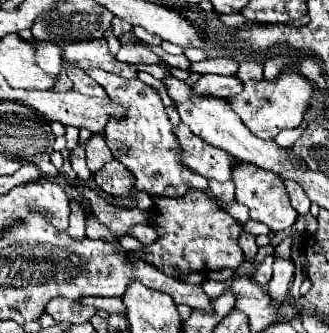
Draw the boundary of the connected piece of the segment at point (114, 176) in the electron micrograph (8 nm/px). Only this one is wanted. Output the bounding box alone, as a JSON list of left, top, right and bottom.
[94,160,134,198]

